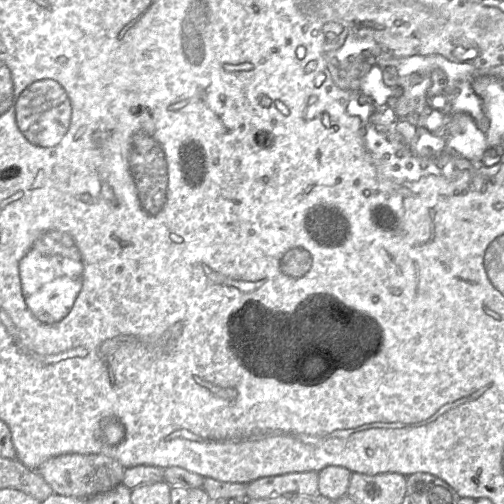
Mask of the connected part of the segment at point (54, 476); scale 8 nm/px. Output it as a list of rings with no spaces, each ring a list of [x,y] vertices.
[[[62,454],[46,460],[37,468],[55,494],[89,498],[107,492],[121,484],[125,467],[103,454]]]

